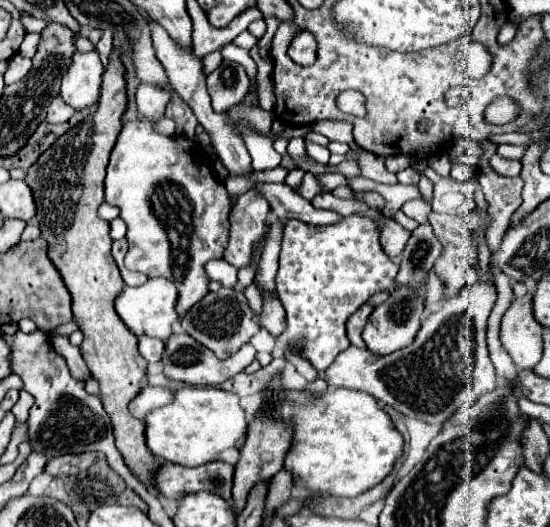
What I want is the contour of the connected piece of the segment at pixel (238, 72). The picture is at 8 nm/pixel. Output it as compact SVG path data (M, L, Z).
M223 60L223 64L207 76L207 90L215 112L227 112L229 108L243 102L249 90L249 78L245 68L237 62Z

